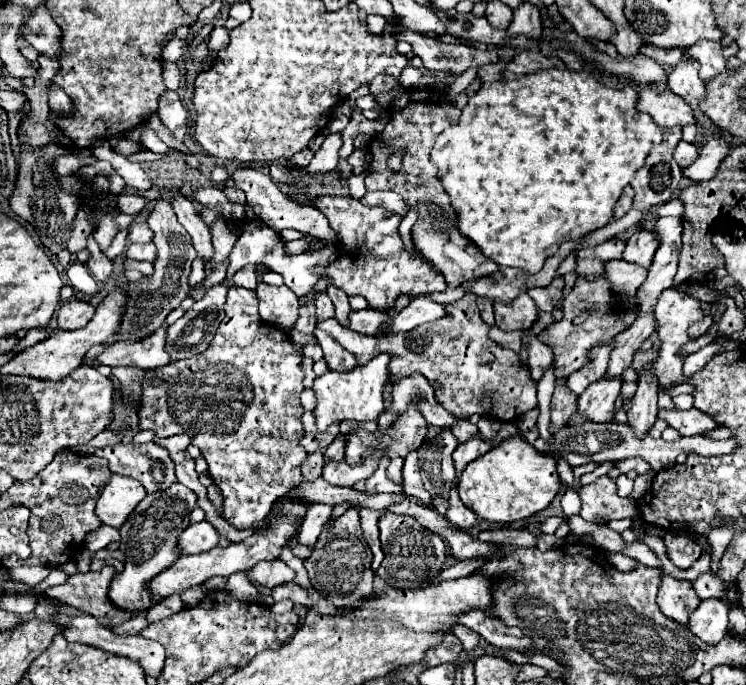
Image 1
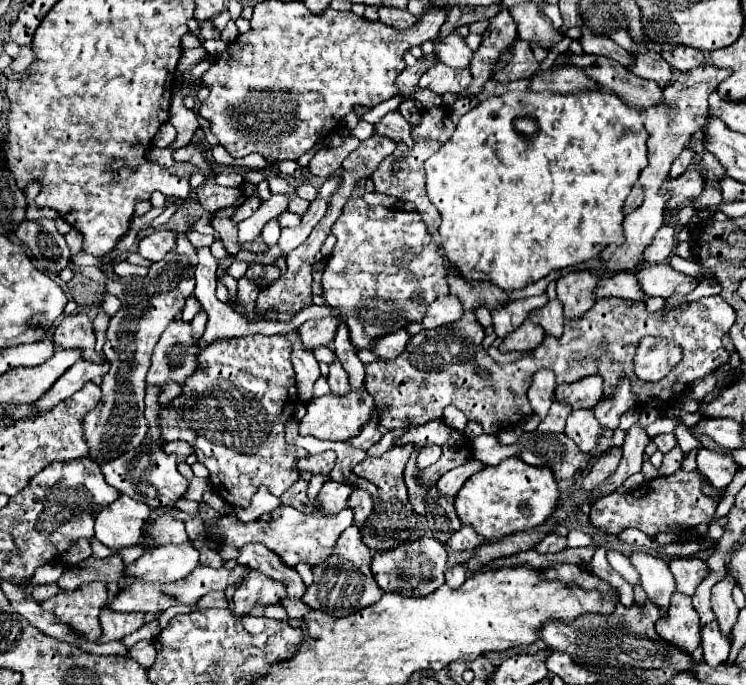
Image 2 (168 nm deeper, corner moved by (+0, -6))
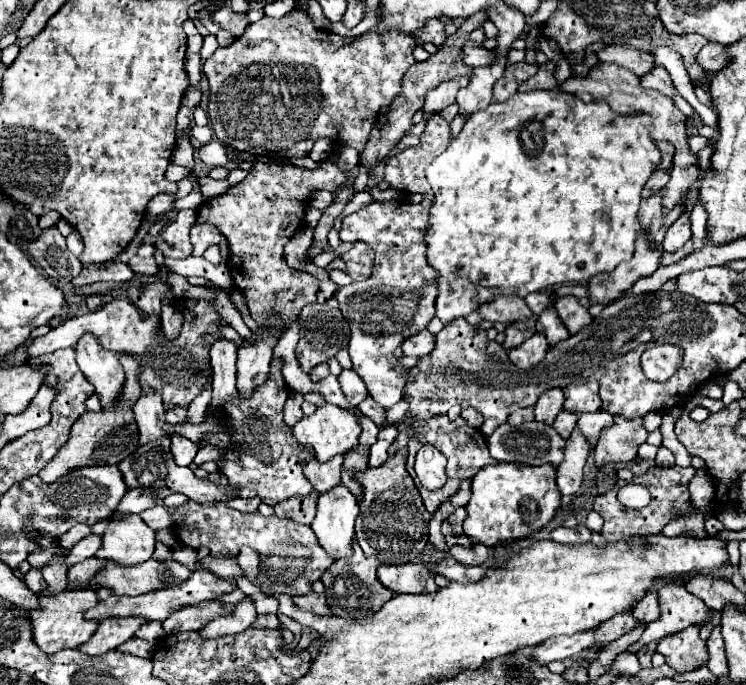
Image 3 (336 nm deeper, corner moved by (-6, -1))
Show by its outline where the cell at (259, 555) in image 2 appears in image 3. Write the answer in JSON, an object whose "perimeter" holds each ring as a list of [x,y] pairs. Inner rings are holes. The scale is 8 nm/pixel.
{"perimeter":[[[310,593],[310,595],[296,595],[296,597],[292,597],[292,601],[302,611],[314,611],[314,613],[330,615],[324,595],[314,595],[314,593]]]}

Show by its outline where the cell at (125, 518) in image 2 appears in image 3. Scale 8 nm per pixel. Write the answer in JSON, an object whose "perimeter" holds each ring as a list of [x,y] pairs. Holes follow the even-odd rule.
{"perimeter":[[[114,513],[102,535],[96,557],[112,559],[120,565],[136,565],[152,557],[154,543],[154,531],[140,515],[132,513],[132,517],[116,517]]]}

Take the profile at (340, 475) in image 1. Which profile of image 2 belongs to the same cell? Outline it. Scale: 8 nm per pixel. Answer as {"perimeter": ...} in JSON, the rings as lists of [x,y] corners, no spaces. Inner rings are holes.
{"perimeter":[[[326,480],[322,490],[318,492],[318,508],[322,514],[332,516],[338,514],[340,510],[344,510],[348,506],[348,496],[352,494],[350,486],[344,486],[342,482],[334,482],[334,480]]]}

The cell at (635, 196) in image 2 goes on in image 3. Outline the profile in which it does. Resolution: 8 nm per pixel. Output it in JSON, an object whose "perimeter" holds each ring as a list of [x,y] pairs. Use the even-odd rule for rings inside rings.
{"perimeter":[[[654,171],[652,177],[648,179],[648,183],[646,183],[644,189],[642,189],[642,199],[648,199],[648,197],[654,195],[656,191],[664,189],[664,185],[668,183],[668,179],[670,179],[668,171]]]}

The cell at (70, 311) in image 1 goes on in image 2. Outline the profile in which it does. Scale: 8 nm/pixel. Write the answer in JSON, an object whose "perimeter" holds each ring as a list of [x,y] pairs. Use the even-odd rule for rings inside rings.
{"perimeter":[[[86,314],[64,316],[58,322],[58,328],[54,332],[54,342],[62,350],[70,350],[70,348],[80,350],[82,360],[86,360],[86,362],[102,364],[102,356],[96,354],[96,350],[94,350],[96,336],[92,330],[92,320]]]}

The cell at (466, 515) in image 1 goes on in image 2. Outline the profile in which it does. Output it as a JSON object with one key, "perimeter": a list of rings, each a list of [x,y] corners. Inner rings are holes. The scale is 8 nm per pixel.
{"perimeter":[[[462,526],[458,532],[452,534],[452,538],[448,540],[448,546],[452,550],[458,550],[460,552],[460,550],[474,550],[482,542],[484,540],[478,534],[474,534],[474,530],[470,530],[470,526]]]}

